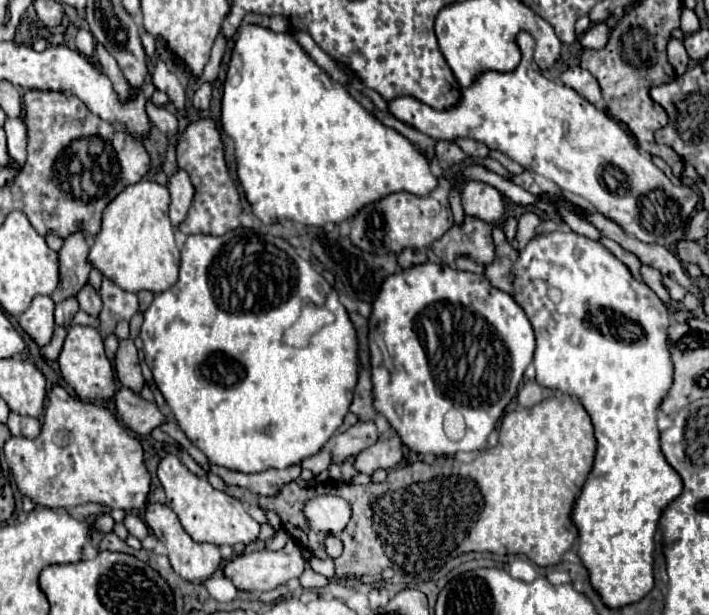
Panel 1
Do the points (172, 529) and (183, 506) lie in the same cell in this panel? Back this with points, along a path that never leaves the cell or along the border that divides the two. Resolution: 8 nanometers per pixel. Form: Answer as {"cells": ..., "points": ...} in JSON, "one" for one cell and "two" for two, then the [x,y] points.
{"cells":"two","points":[[167,503],[178,515],[184,530],[196,542],[219,546]]}

